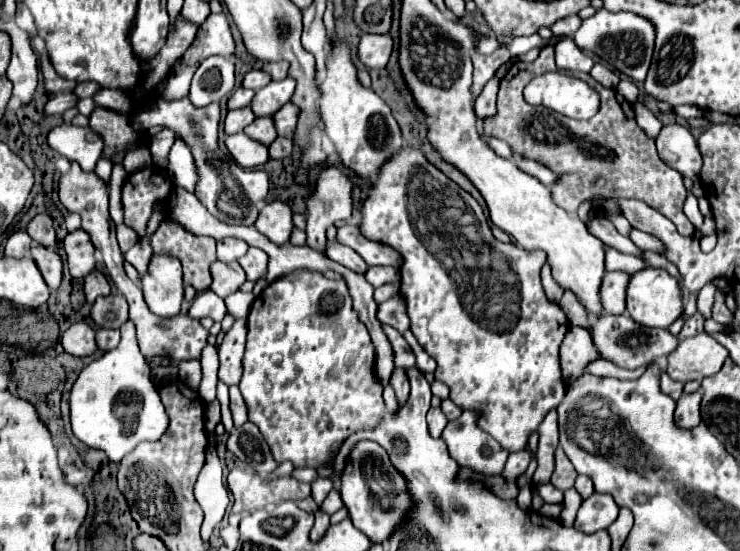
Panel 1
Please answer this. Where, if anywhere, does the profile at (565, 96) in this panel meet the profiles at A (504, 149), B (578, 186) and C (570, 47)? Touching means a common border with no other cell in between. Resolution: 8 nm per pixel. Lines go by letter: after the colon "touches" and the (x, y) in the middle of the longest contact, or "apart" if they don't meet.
A: apart
B: touches (576, 118)
C: touches (568, 72)

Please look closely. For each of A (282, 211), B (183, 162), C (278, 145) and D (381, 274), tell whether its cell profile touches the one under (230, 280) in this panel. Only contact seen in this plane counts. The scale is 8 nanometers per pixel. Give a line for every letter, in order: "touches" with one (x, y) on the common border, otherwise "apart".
A: apart
B: apart
C: apart
D: apart

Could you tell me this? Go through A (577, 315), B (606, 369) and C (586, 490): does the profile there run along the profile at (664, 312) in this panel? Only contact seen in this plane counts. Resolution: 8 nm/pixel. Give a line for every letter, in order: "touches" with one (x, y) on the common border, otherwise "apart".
A: apart
B: apart
C: apart

